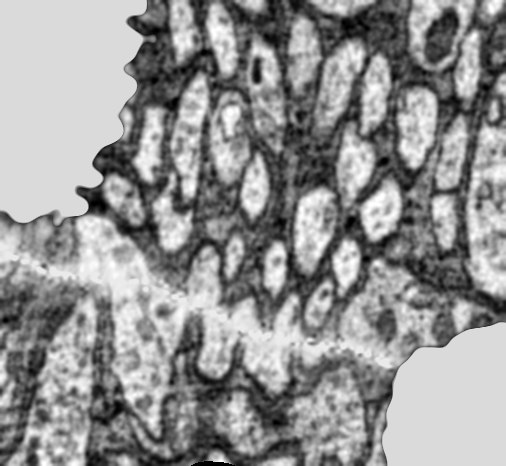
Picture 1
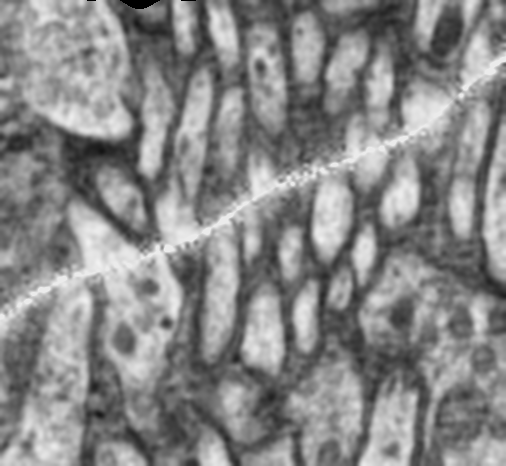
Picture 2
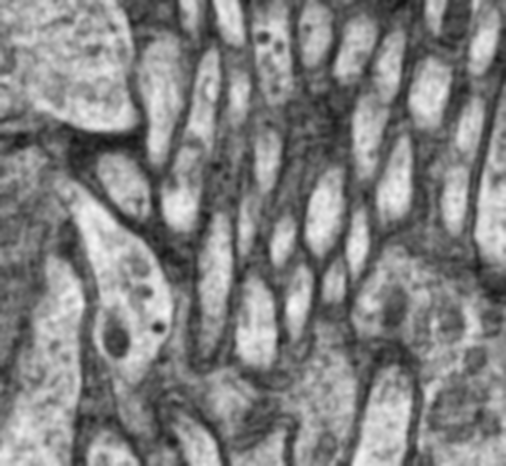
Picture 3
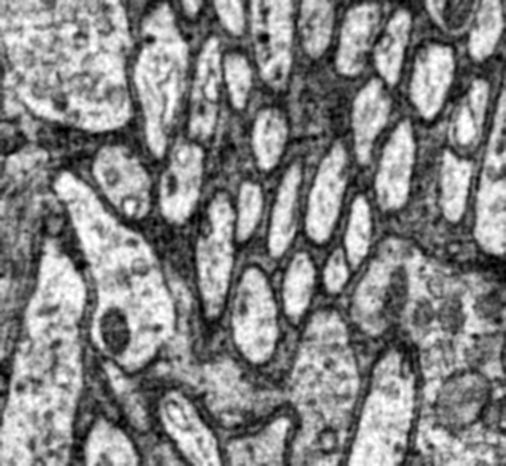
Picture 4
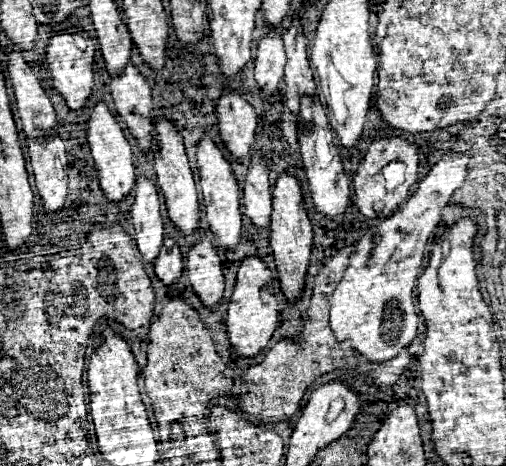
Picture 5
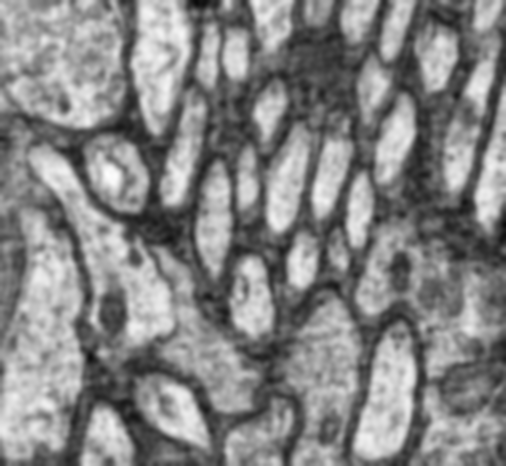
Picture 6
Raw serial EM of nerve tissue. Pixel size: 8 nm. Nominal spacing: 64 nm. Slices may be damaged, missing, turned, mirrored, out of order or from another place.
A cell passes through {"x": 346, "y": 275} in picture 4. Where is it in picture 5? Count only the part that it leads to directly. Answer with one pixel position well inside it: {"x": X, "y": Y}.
{"x": 168, "y": 266}

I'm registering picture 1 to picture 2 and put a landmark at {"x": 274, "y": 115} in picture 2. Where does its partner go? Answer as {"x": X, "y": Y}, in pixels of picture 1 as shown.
{"x": 271, "y": 108}

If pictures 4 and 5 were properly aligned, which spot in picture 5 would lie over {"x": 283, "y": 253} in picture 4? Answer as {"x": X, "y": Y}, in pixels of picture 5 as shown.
{"x": 222, "y": 253}

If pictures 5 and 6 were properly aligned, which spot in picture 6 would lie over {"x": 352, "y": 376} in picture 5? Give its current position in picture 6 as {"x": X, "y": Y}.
{"x": 153, "y": 376}

